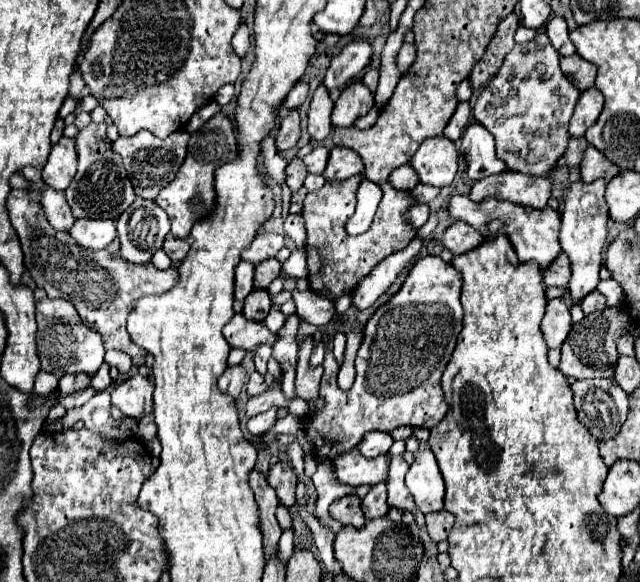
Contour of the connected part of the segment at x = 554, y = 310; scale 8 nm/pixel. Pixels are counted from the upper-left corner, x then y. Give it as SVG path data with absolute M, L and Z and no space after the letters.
M550 299L542 319L542 333L550 349L560 349L572 329L570 309L562 299Z

